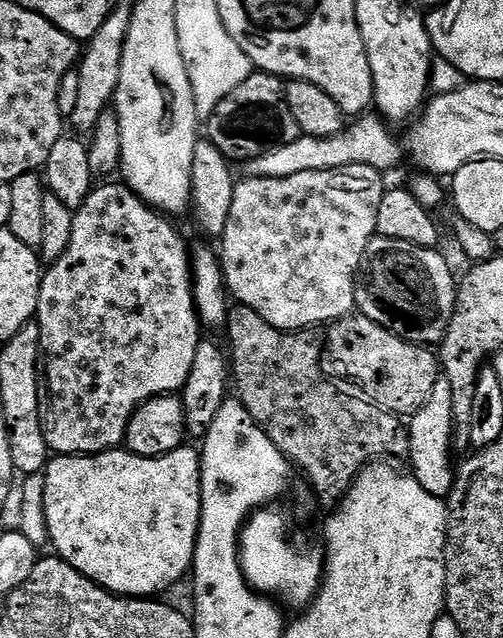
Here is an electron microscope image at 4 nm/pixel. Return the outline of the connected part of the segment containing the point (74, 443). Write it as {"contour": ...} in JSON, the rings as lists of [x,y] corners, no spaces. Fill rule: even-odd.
{"contour":[[[125,184],[119,186],[102,186],[90,191],[88,200],[84,200],[84,204],[79,210],[74,211],[74,223],[72,224],[72,240],[68,240],[68,248],[64,252],[64,256],[60,256],[60,260],[49,263],[48,269],[42,275],[42,287],[40,288],[40,300],[38,301],[38,313],[36,321],[40,328],[40,340],[38,341],[40,347],[40,378],[44,383],[44,389],[40,394],[40,405],[42,408],[42,428],[44,430],[44,440],[47,448],[55,455],[61,456],[63,454],[102,454],[105,450],[117,450],[125,443],[126,429],[132,420],[135,412],[142,407],[148,400],[159,398],[162,394],[177,395],[182,387],[186,385],[188,380],[188,372],[192,372],[192,360],[196,360],[196,348],[198,343],[203,341],[204,334],[202,334],[203,327],[200,325],[198,311],[194,305],[194,284],[192,281],[192,266],[188,261],[188,250],[186,254],[186,242],[178,234],[150,234],[150,214],[152,215],[151,207],[143,202],[139,194],[134,194],[130,191],[130,187]]]}

